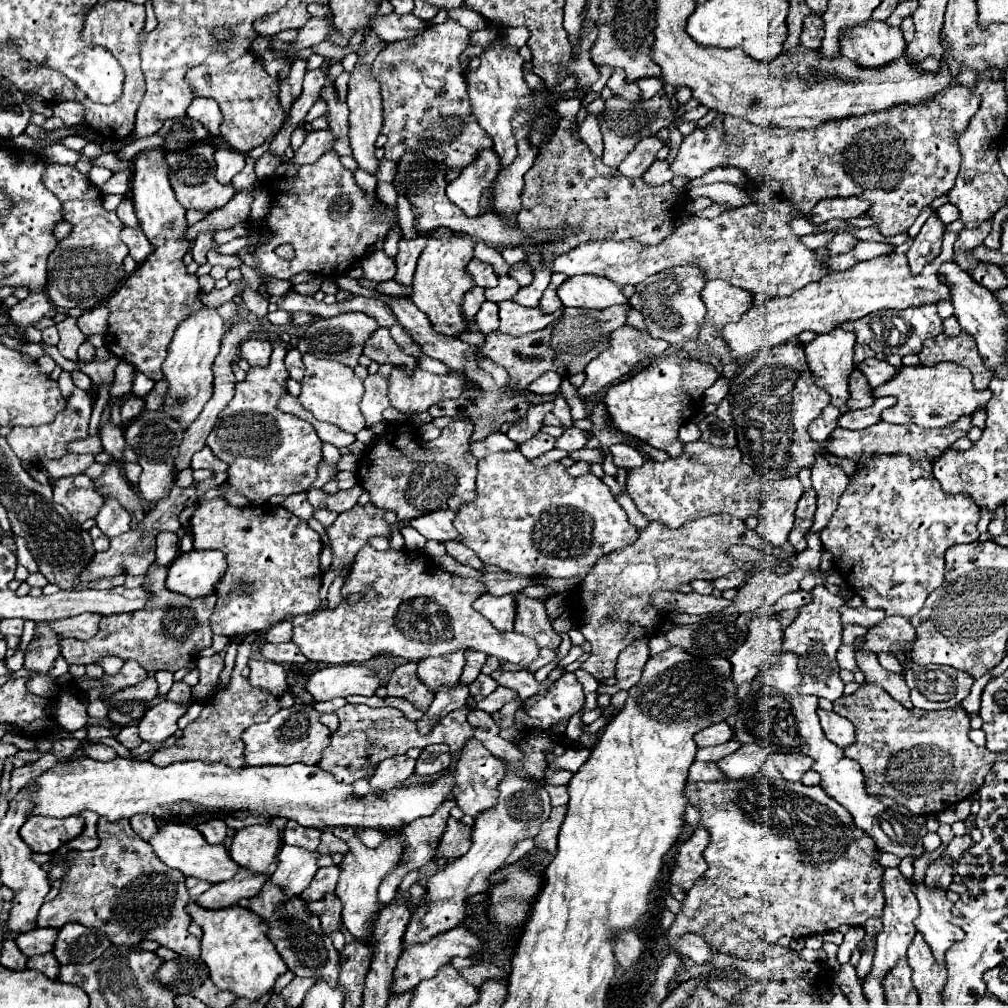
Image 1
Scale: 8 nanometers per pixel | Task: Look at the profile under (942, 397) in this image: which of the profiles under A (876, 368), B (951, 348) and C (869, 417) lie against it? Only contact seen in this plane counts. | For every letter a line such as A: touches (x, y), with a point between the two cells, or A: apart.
A: touches (887, 381)
B: touches (971, 379)
C: touches (888, 406)

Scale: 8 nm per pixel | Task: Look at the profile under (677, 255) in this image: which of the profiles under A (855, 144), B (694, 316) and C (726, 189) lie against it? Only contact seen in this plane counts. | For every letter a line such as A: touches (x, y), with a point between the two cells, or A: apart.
A: touches (790, 203)
B: touches (676, 266)
C: touches (741, 206)

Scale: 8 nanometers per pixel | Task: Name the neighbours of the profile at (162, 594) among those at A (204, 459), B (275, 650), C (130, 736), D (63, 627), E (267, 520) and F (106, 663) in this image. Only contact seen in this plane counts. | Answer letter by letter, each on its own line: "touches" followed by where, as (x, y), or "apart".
A: apart
B: apart
C: apart
D: touches (86, 640)
E: touches (211, 613)
F: touches (109, 655)

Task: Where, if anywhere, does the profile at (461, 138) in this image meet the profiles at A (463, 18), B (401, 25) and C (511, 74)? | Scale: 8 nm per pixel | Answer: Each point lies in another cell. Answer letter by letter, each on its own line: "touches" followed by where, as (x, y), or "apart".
A: touches (458, 23)
B: touches (411, 39)
C: touches (474, 114)

